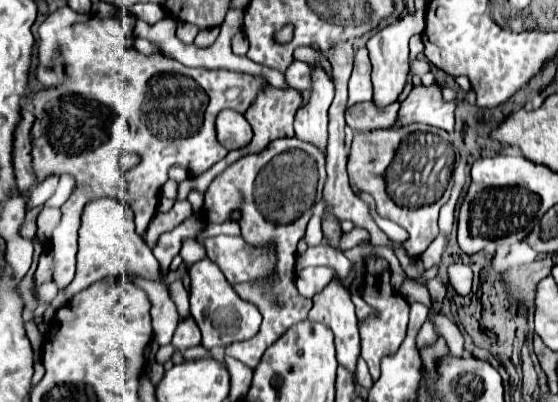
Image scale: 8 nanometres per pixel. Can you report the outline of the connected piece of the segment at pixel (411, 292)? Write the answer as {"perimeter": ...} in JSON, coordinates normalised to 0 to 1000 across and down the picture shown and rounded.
{"perimeter":[[[729,692],[729,697],[722,701],[722,711],[715,716],[715,726],[722,726],[722,741],[729,741],[729,751],[754,751],[754,756],[762,756],[769,771],[772,771],[772,761],[776,761],[772,731],[769,731],[765,711],[747,706],[744,697],[733,697],[733,692]]]}

